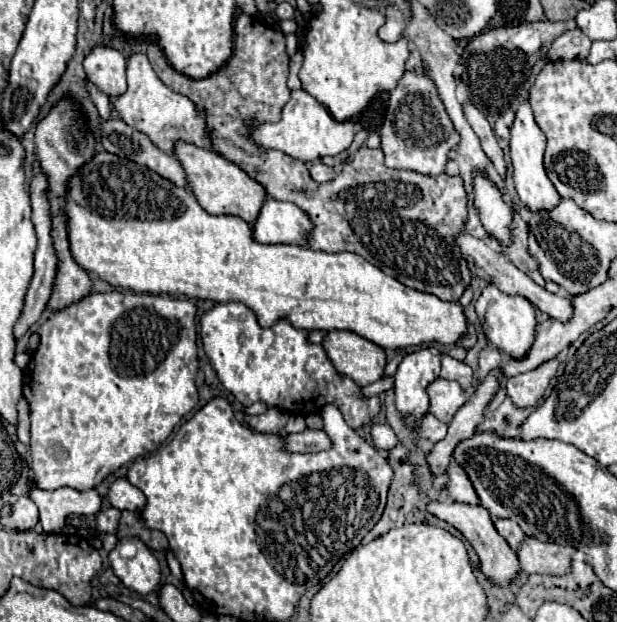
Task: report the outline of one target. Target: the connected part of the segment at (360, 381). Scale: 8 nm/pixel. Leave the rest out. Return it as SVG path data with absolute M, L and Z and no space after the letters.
M330 331L326 333L322 347L334 369L340 375L350 377L356 385L364 387L382 377L386 367L386 355L382 347L356 333Z

